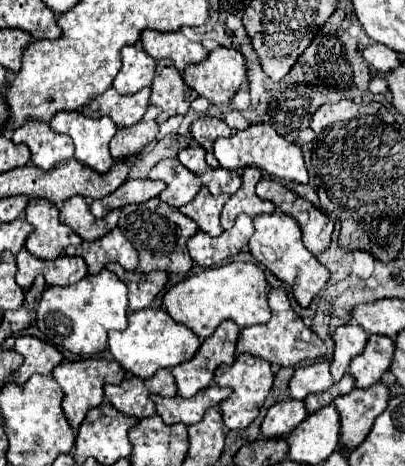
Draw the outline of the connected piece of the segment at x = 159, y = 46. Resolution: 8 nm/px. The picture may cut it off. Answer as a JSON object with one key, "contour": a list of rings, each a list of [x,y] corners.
{"contour":[[[143,30],[141,44],[143,44],[143,50],[151,54],[153,60],[163,60],[163,58],[173,60],[179,72],[183,72],[191,64],[203,62],[209,54],[199,42],[187,40],[181,32],[163,34],[155,30]]]}

